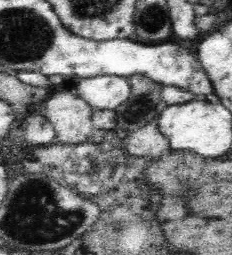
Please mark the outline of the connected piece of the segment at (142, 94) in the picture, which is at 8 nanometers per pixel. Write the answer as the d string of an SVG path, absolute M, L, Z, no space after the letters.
M133 75L128 82L131 86L130 96L115 111L117 128L132 133L156 116L156 104L161 101L163 85L141 75Z

